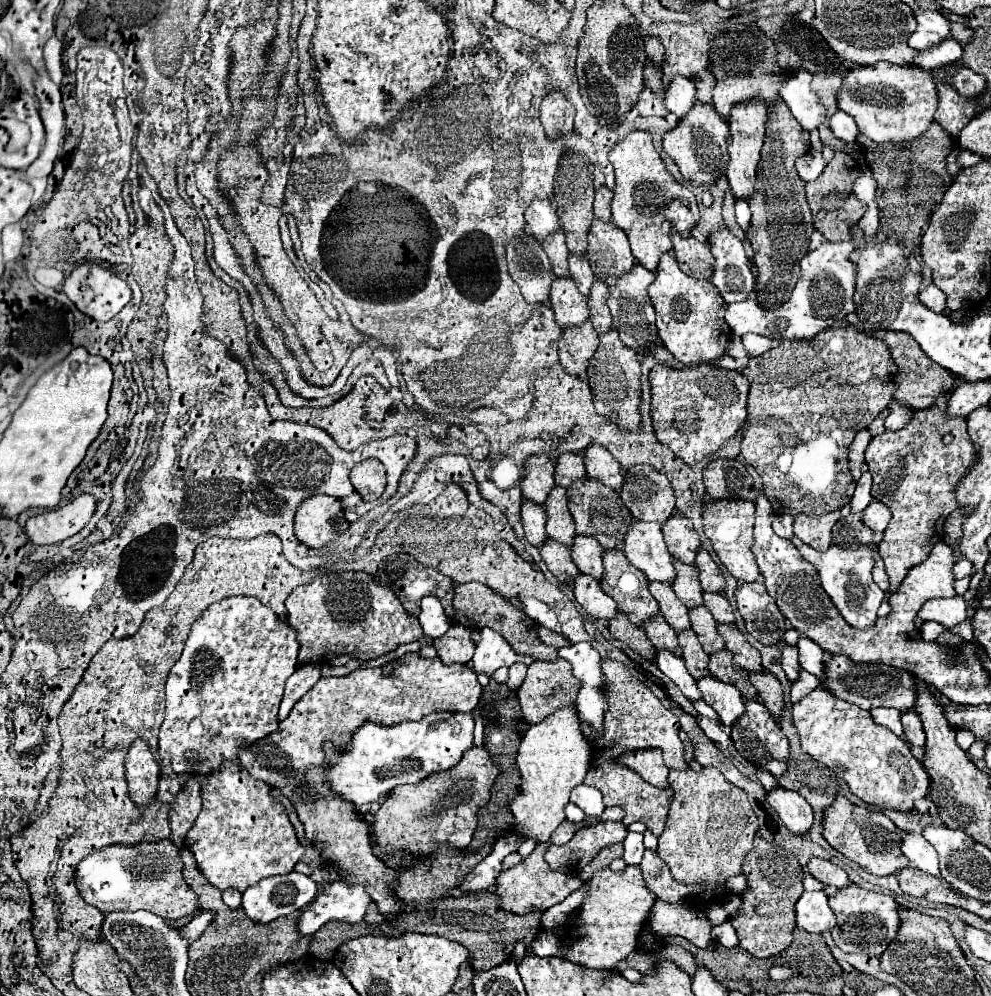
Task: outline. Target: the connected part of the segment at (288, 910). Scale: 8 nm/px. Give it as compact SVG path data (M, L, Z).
M289 872L283 876L267 876L257 886L251 886L243 892L243 910L253 922L271 922L279 916L289 916L301 908L305 908L317 892L317 882L311 880L311 876Z

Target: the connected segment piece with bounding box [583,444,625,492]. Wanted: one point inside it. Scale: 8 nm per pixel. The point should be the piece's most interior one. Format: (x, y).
(601, 466)

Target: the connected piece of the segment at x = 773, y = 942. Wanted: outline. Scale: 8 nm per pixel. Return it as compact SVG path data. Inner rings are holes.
M757 834L753 850L743 862L743 874L749 882L749 892L741 894L745 908L739 914L731 916L739 946L759 958L775 956L793 940L793 930L797 926L795 904L803 894L803 868L795 854L769 844Z

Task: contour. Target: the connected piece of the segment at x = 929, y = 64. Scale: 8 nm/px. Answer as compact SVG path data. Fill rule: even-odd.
M947 40L941 42L939 46L925 50L919 54L919 60L923 68L937 68L937 66L945 66L949 62L957 62L963 56L963 46L957 40Z

